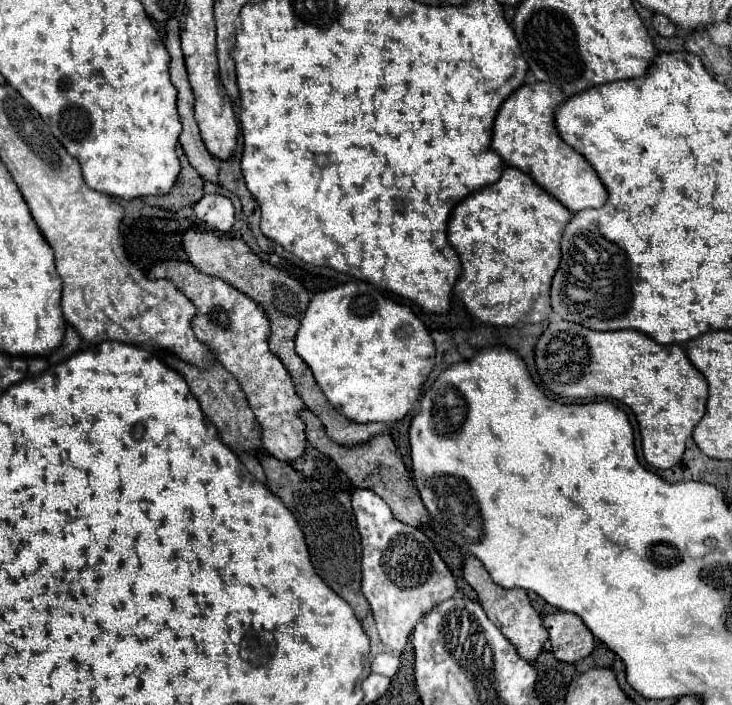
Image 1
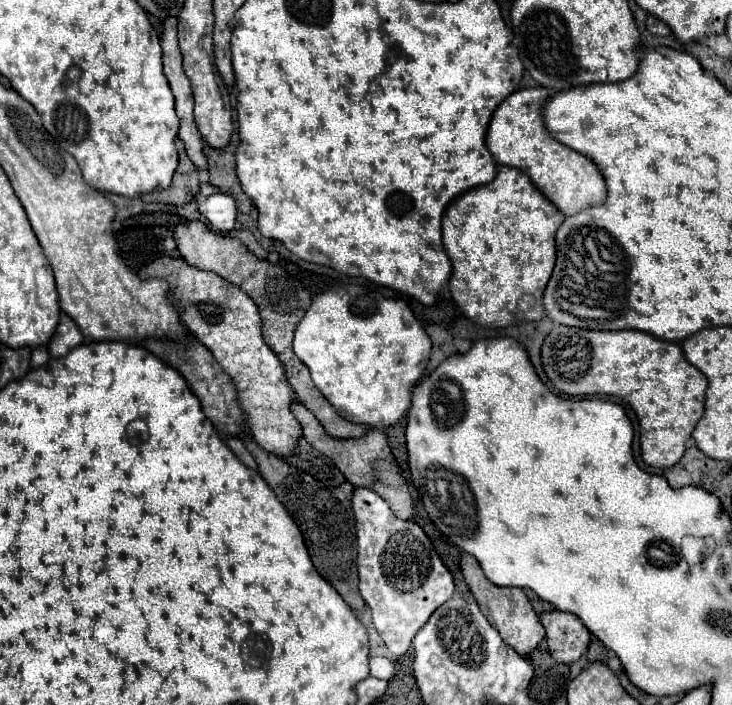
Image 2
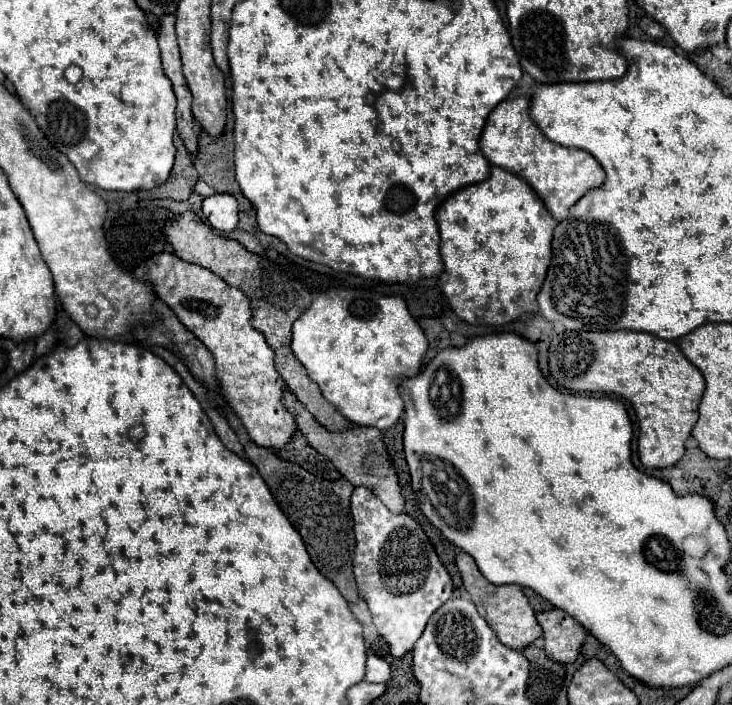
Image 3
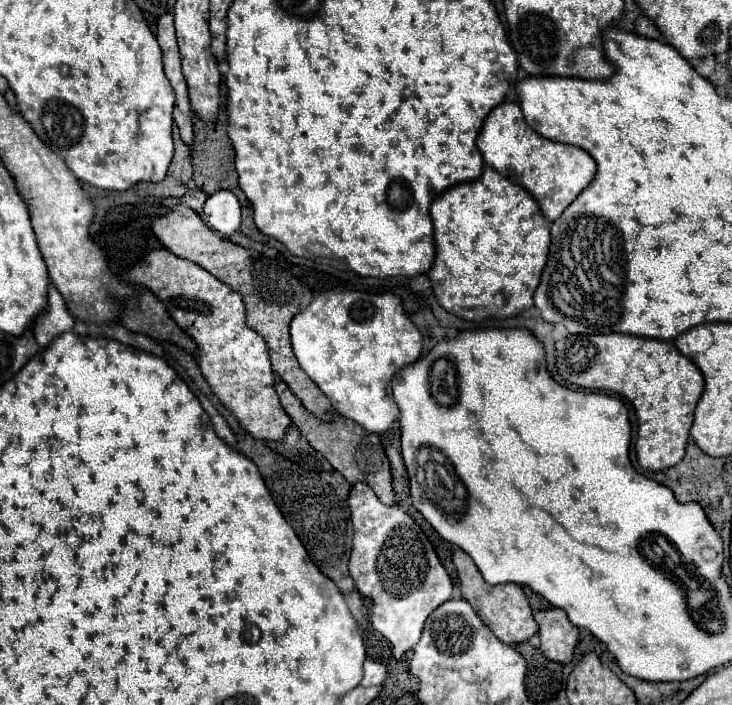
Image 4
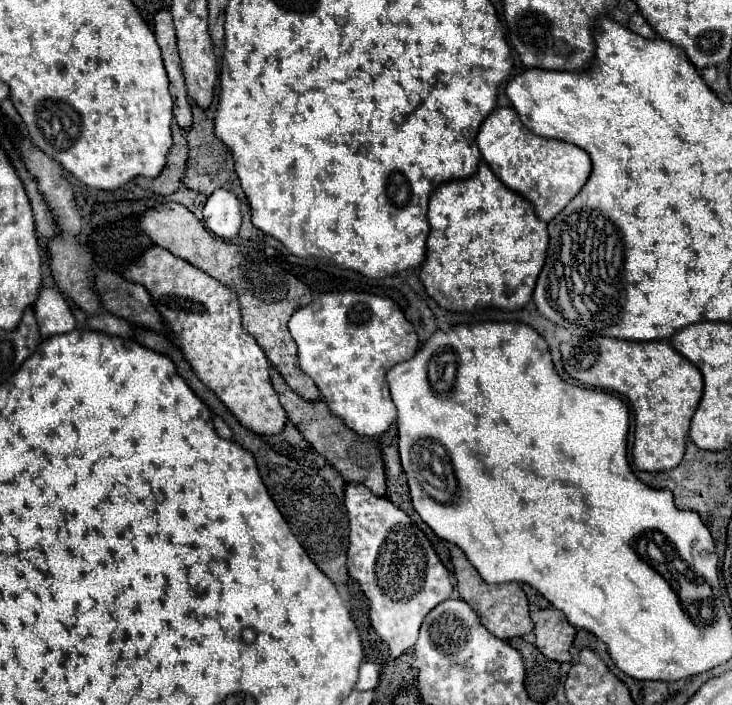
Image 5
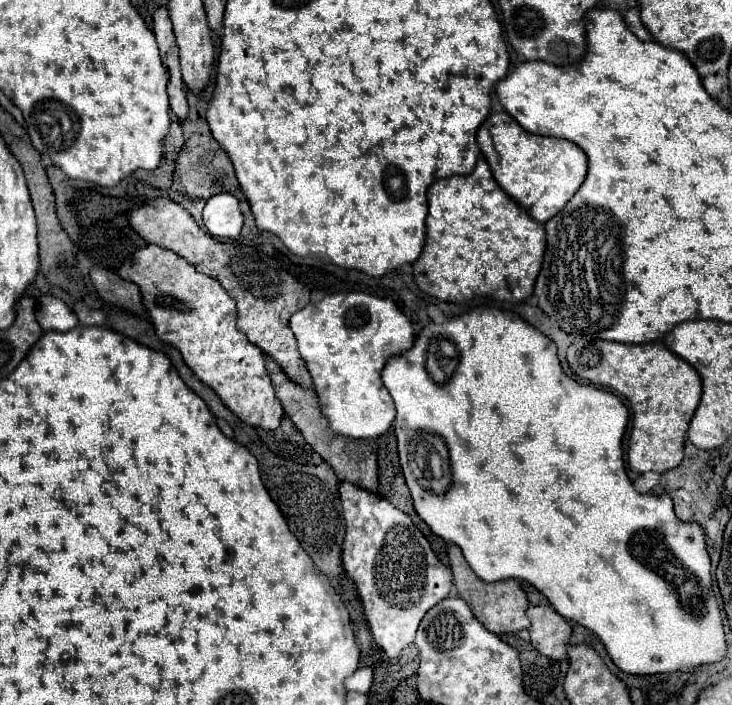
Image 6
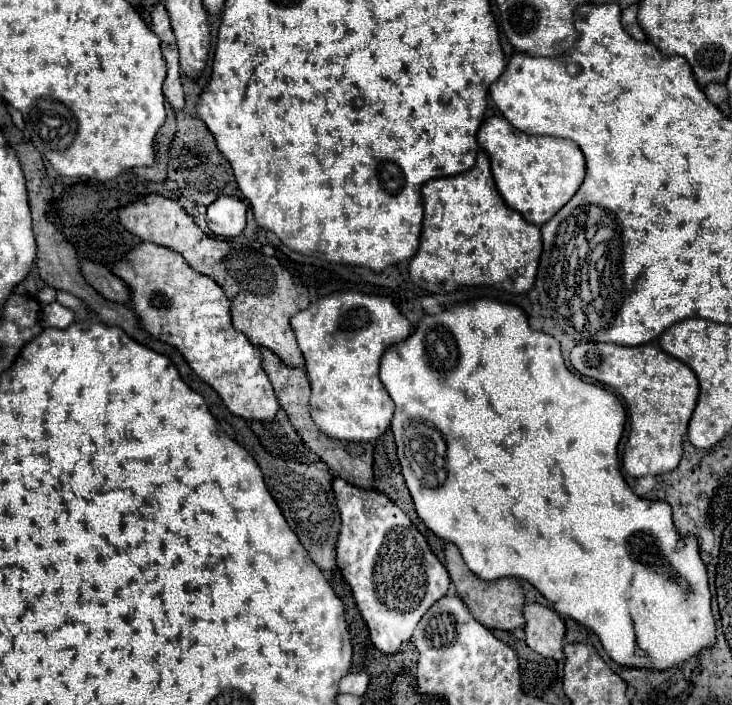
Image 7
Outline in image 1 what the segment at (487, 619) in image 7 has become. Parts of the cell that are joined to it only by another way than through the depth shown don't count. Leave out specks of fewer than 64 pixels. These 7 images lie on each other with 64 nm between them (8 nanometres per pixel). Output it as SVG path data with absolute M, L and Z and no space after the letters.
M470 556L466 562L464 562L464 580L476 590L478 598L480 598L480 604L482 608L486 610L488 618L502 630L502 634L516 646L518 654L526 660L526 662L534 662L538 658L538 654L542 652L542 646L544 642L548 640L548 632L542 624L542 618L540 614L532 608L530 600L528 600L528 594L526 590L506 590L506 588L500 588L496 586L496 582L492 582L492 578L488 576L488 570L484 568L484 564Z

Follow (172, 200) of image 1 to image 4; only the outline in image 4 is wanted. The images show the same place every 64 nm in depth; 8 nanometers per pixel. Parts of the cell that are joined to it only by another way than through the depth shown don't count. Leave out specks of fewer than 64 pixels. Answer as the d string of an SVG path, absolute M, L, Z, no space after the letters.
M174 128L174 158L166 178L158 184L138 184L136 190L140 196L160 196L160 198L180 198L188 190L188 182L192 178L192 162L190 148L182 142L178 130Z

